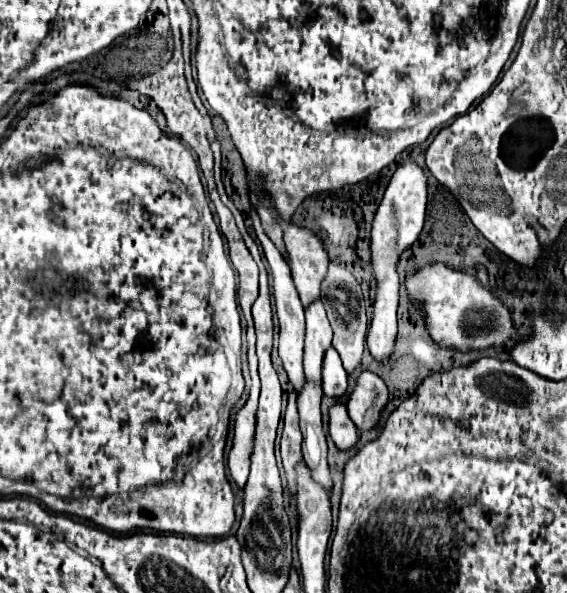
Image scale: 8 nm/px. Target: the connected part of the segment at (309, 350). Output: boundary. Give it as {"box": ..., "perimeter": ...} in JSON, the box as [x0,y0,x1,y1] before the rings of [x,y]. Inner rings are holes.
{"box":[304,299,332,381],"perimeter":[[[320,299],[306,307],[306,343],[304,343],[304,373],[314,381],[320,381],[320,369],[326,349],[332,343],[332,327],[328,323],[324,305]]]}

